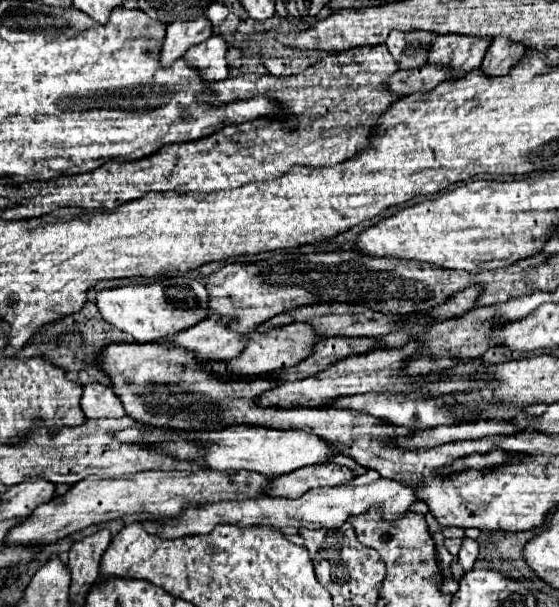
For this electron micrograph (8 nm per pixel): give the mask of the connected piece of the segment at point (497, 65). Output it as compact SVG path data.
M496 37L492 39L482 67L480 71L484 75L506 75L510 71L510 67L514 67L518 63L518 57L522 57L522 53L526 51L524 45L512 45L510 41L506 41L506 37Z

